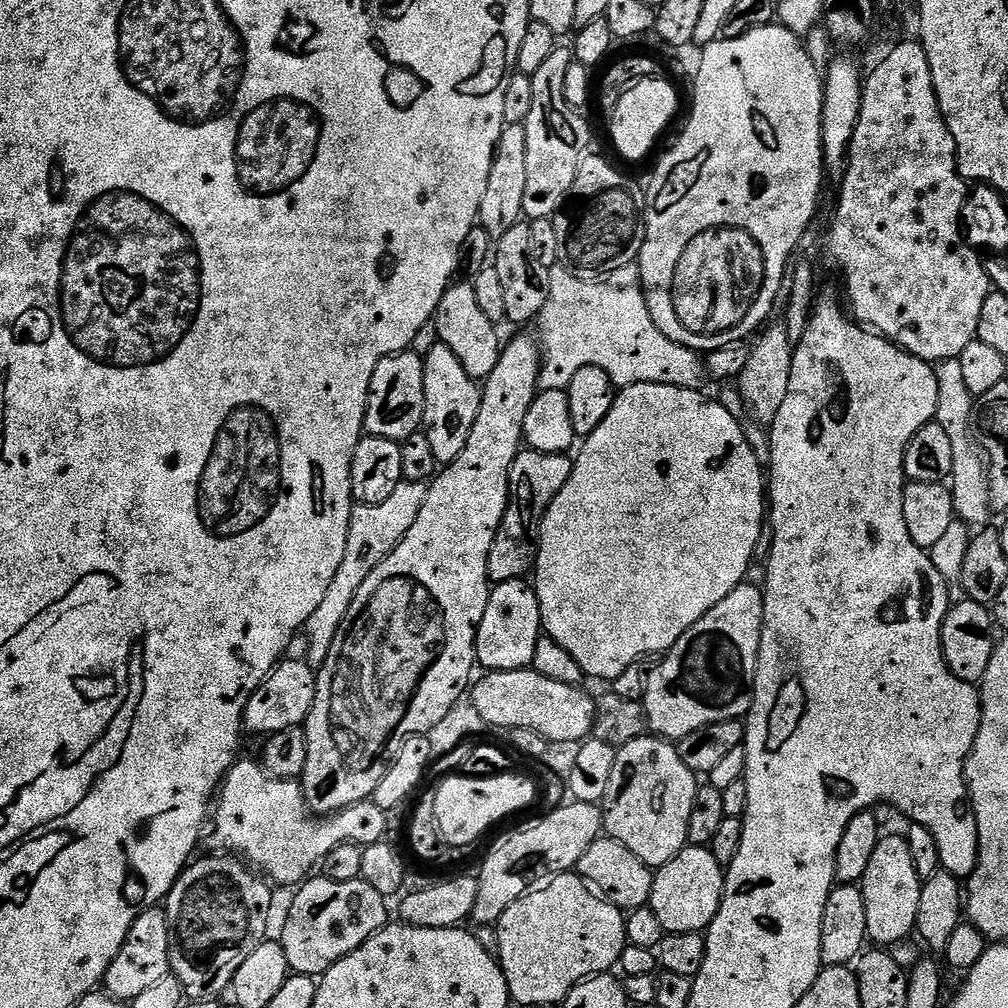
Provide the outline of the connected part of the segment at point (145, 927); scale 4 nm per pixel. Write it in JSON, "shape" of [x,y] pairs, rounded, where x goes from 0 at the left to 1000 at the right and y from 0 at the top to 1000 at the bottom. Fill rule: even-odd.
{"shape":[[[162,900],[146,901],[137,907],[133,919],[125,927],[125,935],[121,942],[113,950],[113,954],[105,962],[101,976],[106,987],[115,992],[130,994],[149,982],[149,978],[161,974],[169,966],[169,938],[171,938],[171,924],[167,918],[167,906]]]}

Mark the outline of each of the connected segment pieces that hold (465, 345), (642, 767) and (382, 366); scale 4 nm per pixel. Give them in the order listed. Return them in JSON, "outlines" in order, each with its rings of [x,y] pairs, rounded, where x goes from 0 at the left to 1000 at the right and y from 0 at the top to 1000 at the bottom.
{"outlines":[[[[449,281],[448,285],[442,288],[442,292],[438,292],[438,300],[435,300],[431,320],[434,338],[450,347],[450,352],[454,354],[454,359],[458,359],[462,371],[466,371],[466,375],[473,379],[483,377],[490,363],[494,363],[498,336],[496,337],[492,330],[493,322],[488,321],[486,315],[482,315],[482,311],[474,305],[467,281]]],[[[640,728],[611,743],[605,784],[597,795],[598,824],[617,835],[625,847],[633,847],[642,861],[661,859],[678,841],[684,840],[683,824],[688,792],[692,785],[691,767],[681,760],[670,737]]],[[[406,347],[379,355],[379,359],[371,363],[371,375],[367,375],[367,391],[361,412],[362,430],[375,435],[402,437],[407,435],[407,431],[418,428],[422,407],[421,354]]]]}

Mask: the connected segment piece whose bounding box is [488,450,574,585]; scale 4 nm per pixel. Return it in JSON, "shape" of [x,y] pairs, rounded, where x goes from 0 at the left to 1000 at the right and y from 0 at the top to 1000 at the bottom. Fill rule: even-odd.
{"shape":[[[518,446],[512,451],[512,457],[504,468],[502,510],[490,534],[490,542],[486,542],[484,573],[489,580],[519,575],[531,564],[532,551],[536,545],[536,519],[558,482],[562,482],[568,459],[568,453],[563,450]]]}

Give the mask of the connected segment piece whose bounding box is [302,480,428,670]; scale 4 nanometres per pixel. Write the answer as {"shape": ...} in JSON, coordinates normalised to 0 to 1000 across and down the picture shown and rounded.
{"shape":[[[406,476],[395,482],[383,498],[374,500],[353,500],[347,514],[347,526],[343,538],[343,550],[339,553],[339,562],[335,562],[335,569],[331,569],[319,598],[315,605],[308,609],[302,618],[301,630],[306,630],[306,648],[304,654],[313,664],[317,664],[327,649],[327,641],[331,641],[331,633],[347,605],[347,597],[351,597],[351,589],[367,573],[367,569],[391,545],[403,534],[407,522],[411,522],[411,514],[415,514],[415,506],[419,506],[419,498],[423,498],[425,480],[412,480]]]}

